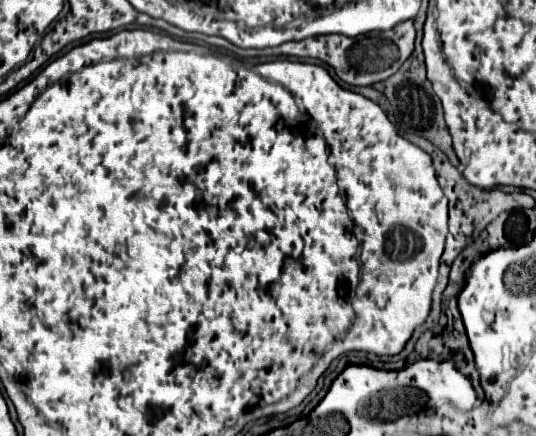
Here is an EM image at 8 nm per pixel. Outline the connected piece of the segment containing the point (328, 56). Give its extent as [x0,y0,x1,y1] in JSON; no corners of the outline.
[257,19,415,87]

